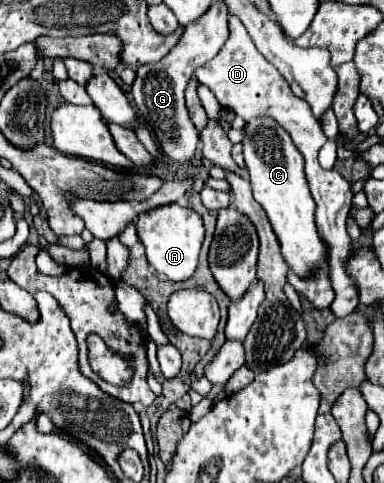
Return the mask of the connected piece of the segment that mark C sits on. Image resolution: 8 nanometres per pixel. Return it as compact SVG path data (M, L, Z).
M254 117L244 125L242 147L254 199L264 207L290 269L298 275L310 275L312 271L324 267L326 245L320 239L314 223L316 203L312 203L312 195L304 179L304 159L294 147L288 131L282 129L272 117Z

